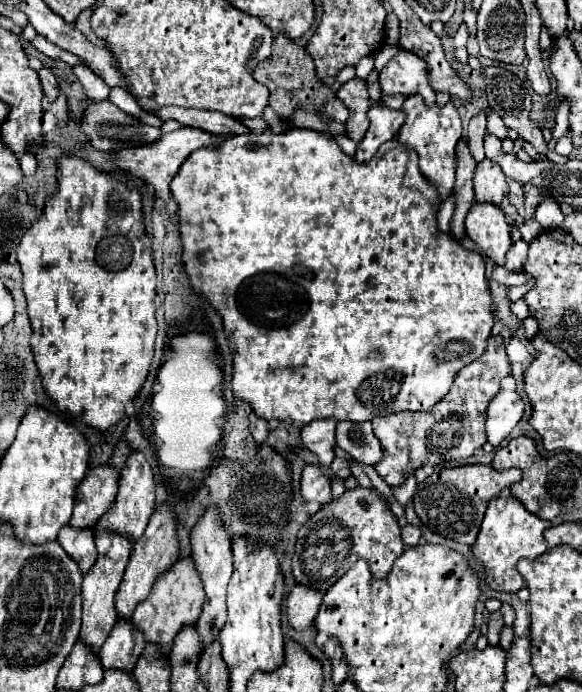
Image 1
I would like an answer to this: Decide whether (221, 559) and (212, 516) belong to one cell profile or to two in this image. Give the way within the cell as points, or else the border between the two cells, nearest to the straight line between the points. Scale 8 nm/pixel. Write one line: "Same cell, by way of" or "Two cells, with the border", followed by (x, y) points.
Same cell, by way of (207, 540)

